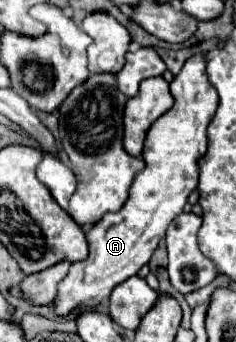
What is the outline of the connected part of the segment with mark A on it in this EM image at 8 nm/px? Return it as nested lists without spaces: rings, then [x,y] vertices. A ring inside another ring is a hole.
[[[203,55],[191,57],[183,65],[181,73],[171,83],[171,95],[175,105],[147,131],[141,155],[145,169],[133,179],[127,203],[119,213],[107,213],[99,223],[85,231],[85,239],[89,243],[89,257],[85,261],[77,261],[73,265],[61,261],[53,269],[33,273],[19,283],[31,305],[49,305],[53,301],[57,317],[67,317],[75,309],[93,309],[109,299],[115,285],[135,275],[151,259],[159,241],[165,237],[169,223],[183,211],[187,197],[197,187],[197,163],[207,151],[207,125],[215,113],[217,97],[215,89],[211,89],[211,83],[207,81]]]

